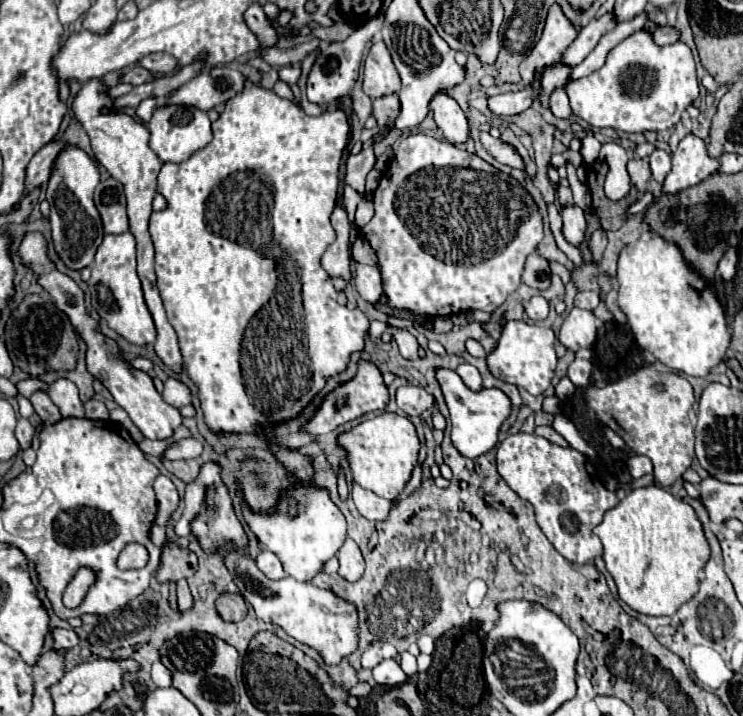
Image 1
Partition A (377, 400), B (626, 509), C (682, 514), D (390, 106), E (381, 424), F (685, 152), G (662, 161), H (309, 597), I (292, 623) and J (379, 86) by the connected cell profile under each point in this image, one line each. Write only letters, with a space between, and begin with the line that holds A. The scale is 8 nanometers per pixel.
A
B C
D
E
F
G
H I
J

